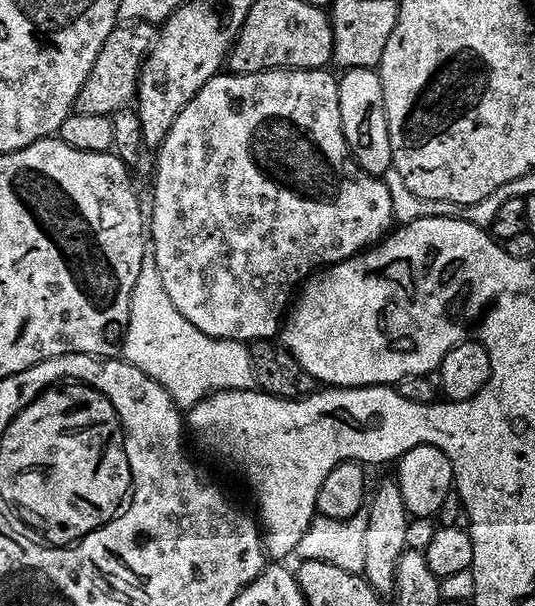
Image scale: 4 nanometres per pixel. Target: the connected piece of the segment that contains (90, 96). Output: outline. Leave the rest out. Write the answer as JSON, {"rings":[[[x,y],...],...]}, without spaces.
{"rings":[[[149,23],[116,26],[115,31],[109,33],[109,41],[101,45],[101,53],[97,53],[97,65],[93,65],[93,73],[89,73],[89,81],[85,81],[74,110],[89,113],[92,117],[113,117],[118,111],[130,108],[137,95],[143,61],[151,52],[156,35],[156,28]]]}

